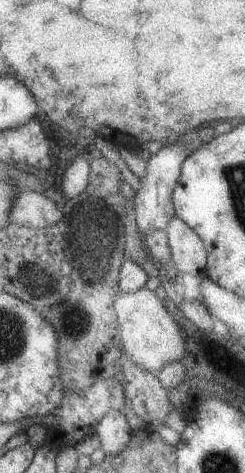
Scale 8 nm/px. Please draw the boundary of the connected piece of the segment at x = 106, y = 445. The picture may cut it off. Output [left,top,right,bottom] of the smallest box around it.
[96,410,133,456]

